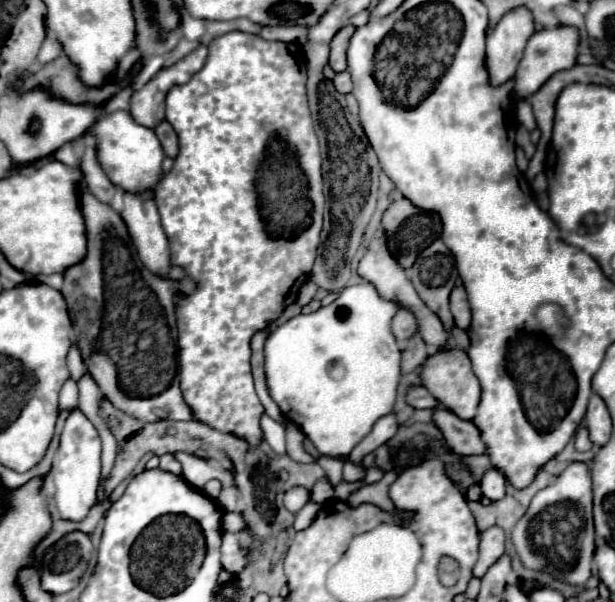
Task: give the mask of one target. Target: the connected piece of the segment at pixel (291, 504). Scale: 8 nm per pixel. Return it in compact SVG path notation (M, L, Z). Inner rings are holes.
M296 486L296 488L290 488L288 492L286 492L286 496L284 496L284 506L290 510L290 512L298 512L306 502L308 502L308 498L310 498L310 492L306 490L306 488L302 488L302 486Z

